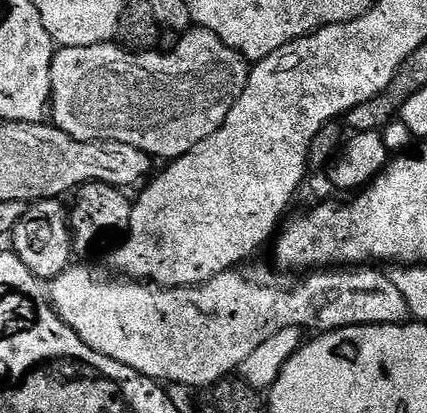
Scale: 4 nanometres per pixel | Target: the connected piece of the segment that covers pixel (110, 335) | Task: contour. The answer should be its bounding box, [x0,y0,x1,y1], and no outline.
[52,265,411,389]

